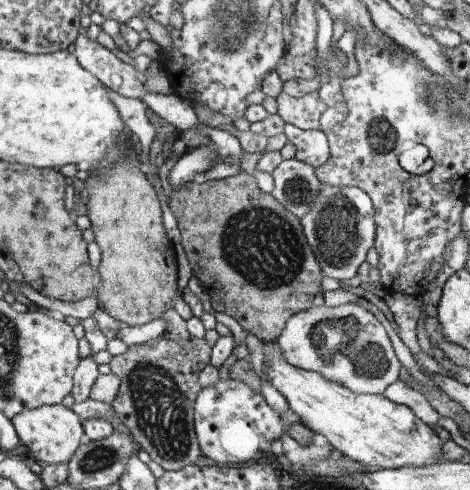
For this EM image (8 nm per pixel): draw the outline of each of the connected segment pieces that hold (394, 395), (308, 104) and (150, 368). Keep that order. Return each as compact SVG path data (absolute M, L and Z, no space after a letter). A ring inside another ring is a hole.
M402 380L391 384L383 392L383 395L396 404L406 405L413 409L413 412L427 425L436 426L440 422L440 414L430 406L427 398Z
M317 92L301 98L292 98L287 94L280 94L276 99L278 103L277 113L285 123L290 123L304 130L320 130L320 117L327 106L321 101Z
M175 309L166 311L162 317L166 319L167 329L155 345L130 345L126 352L116 355L109 363L111 372L121 380L119 393L111 405L123 425L128 428L133 440L149 454L151 460L160 464L165 471L177 471L193 465L202 455L193 419L197 396L203 389L199 383L199 374L211 361L211 356L210 346L204 337L193 337L189 333L187 320L180 318Z

